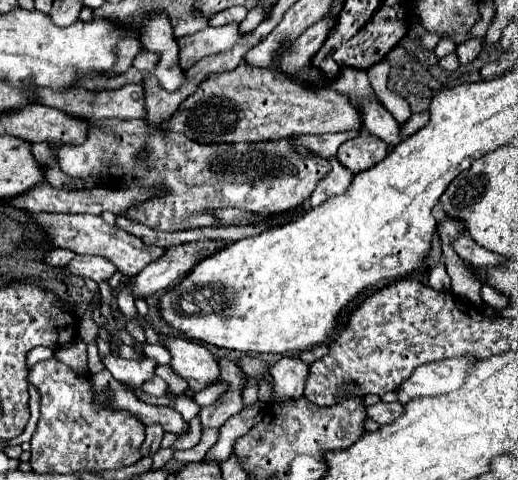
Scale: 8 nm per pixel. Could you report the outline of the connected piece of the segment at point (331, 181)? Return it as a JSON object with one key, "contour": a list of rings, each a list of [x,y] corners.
{"contour":[[[337,158],[331,160],[331,172],[317,184],[315,192],[309,198],[309,206],[317,206],[323,204],[325,200],[329,200],[329,196],[339,196],[341,192],[345,192],[353,180],[353,174],[347,168],[341,168],[341,164],[337,162]]]}

